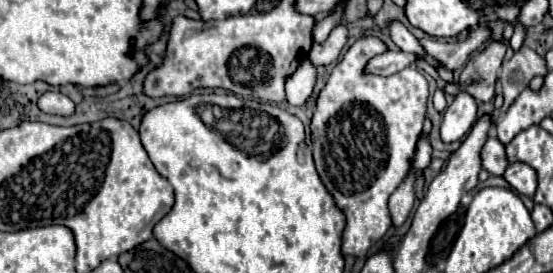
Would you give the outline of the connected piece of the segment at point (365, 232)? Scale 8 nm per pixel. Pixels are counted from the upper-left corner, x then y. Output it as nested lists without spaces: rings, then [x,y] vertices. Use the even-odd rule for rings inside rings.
[[[377,37],[357,39],[331,71],[323,91],[319,93],[317,109],[311,121],[311,139],[313,139],[311,149],[313,149],[317,173],[325,189],[331,193],[335,205],[347,217],[347,225],[343,229],[341,253],[353,255],[353,257],[367,257],[369,249],[377,241],[381,241],[391,227],[387,201],[389,201],[389,195],[401,185],[401,181],[411,171],[415,145],[423,129],[427,97],[429,97],[427,79],[417,69],[403,69],[389,77],[363,75],[365,63],[383,51],[385,51],[385,43]]]

